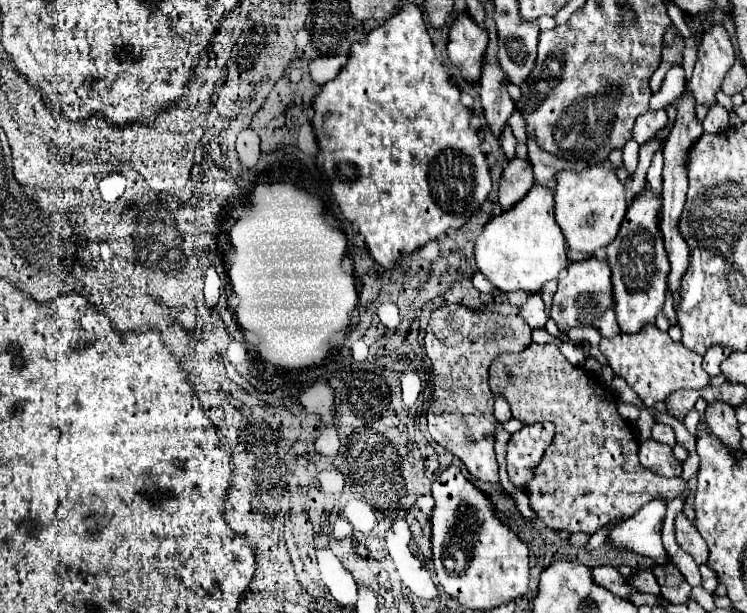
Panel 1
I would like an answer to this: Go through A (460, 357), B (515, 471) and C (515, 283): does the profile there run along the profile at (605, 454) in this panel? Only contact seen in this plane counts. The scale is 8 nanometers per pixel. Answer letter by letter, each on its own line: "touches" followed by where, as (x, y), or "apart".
A: touches (495, 359)
B: touches (544, 449)
C: apart

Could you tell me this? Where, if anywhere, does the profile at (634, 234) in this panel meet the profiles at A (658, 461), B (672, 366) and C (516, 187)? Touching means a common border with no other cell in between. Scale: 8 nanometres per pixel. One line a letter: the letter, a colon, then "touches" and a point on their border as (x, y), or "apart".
A: apart
B: touches (638, 331)
C: apart

